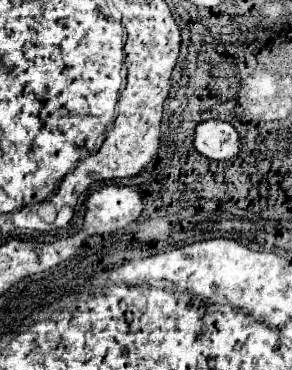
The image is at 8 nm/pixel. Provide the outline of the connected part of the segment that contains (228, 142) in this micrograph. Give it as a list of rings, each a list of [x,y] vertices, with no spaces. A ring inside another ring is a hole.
[[[204,120],[194,128],[194,148],[212,160],[230,160],[240,150],[240,136],[228,122]]]

